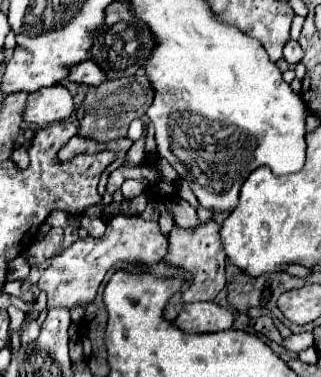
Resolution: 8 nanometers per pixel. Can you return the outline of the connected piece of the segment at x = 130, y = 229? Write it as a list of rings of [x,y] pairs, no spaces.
[[[114,217],[106,223],[106,235],[102,239],[78,239],[68,249],[54,255],[38,281],[38,289],[48,293],[48,307],[84,307],[94,301],[106,271],[118,261],[152,265],[164,257],[164,251],[168,251],[168,239],[160,233],[158,223],[140,223],[140,219]]]

